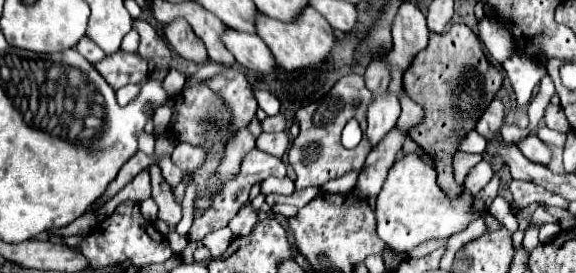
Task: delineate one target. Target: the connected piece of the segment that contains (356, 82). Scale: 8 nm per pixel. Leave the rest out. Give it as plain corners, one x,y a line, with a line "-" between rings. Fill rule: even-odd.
349,74
349,76
339,78
335,82
335,86
321,100
311,102
311,104
307,104
307,106
303,106
295,112
295,120
301,126
301,134
291,142
289,164
293,166
293,170
297,174
297,180
295,180
297,190
307,188
307,186
317,186
319,188
325,182
341,178
351,170
361,172
361,168
365,164
365,158
371,152
371,144
367,142
367,136
363,136
363,140
359,142
357,148
347,150
341,144
341,130
345,128
345,124
351,118
355,118
359,122
359,126
365,130
367,128
365,114
367,114
367,106
371,104
371,100
373,100
373,94
367,90
367,86
363,82
363,76
-
353,98
361,98
361,106
355,108
351,104

